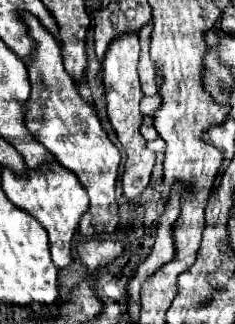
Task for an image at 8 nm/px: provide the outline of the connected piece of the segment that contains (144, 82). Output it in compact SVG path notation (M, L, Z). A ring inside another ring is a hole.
M151 22L145 24L139 30L139 40L141 40L141 58L139 58L139 76L141 76L141 88L145 96L159 94L159 88L163 84L163 78L157 74L157 68L153 66L155 62L149 56L149 38L151 38Z

